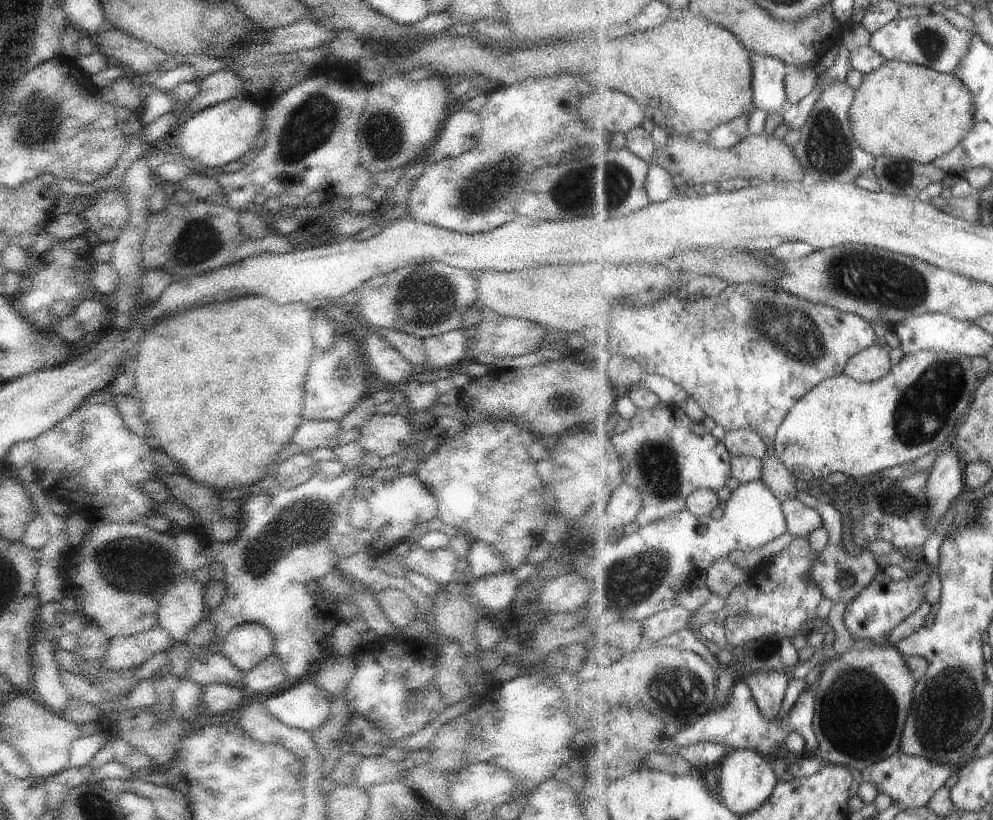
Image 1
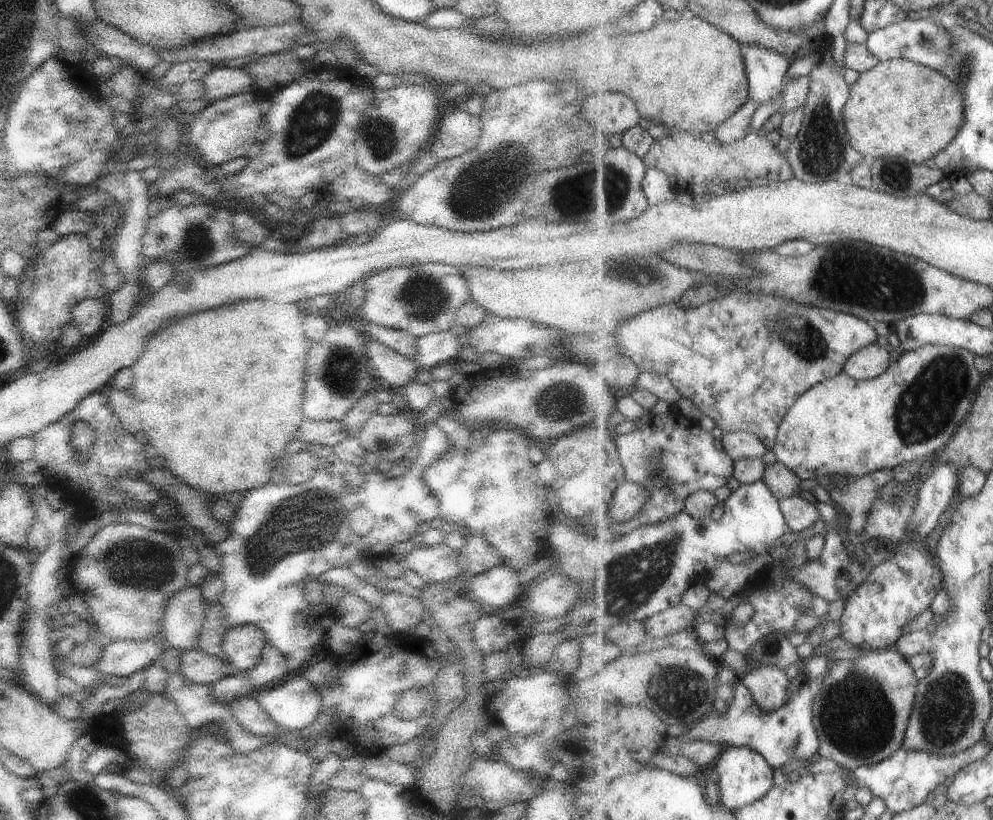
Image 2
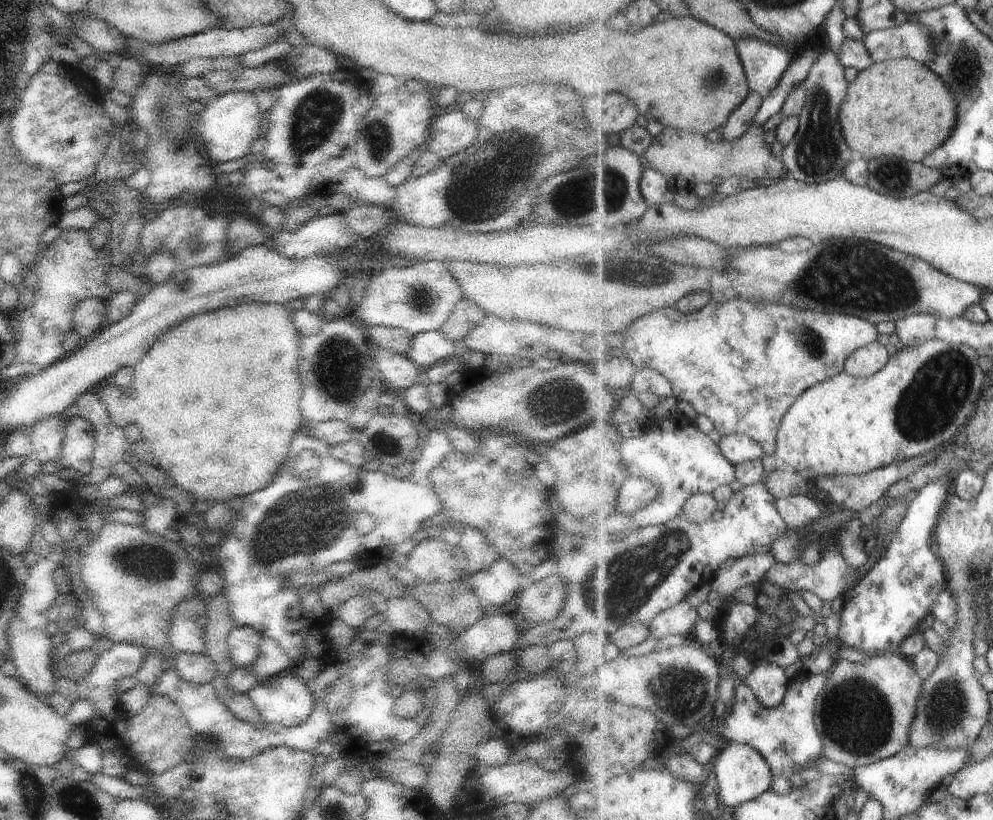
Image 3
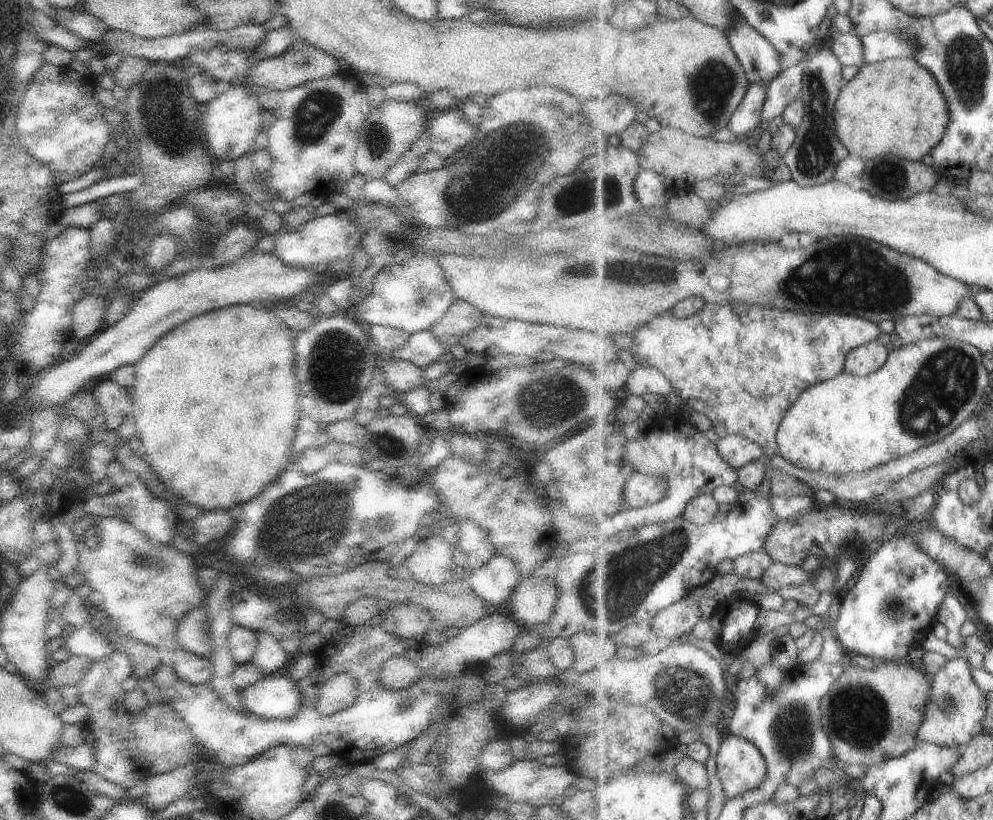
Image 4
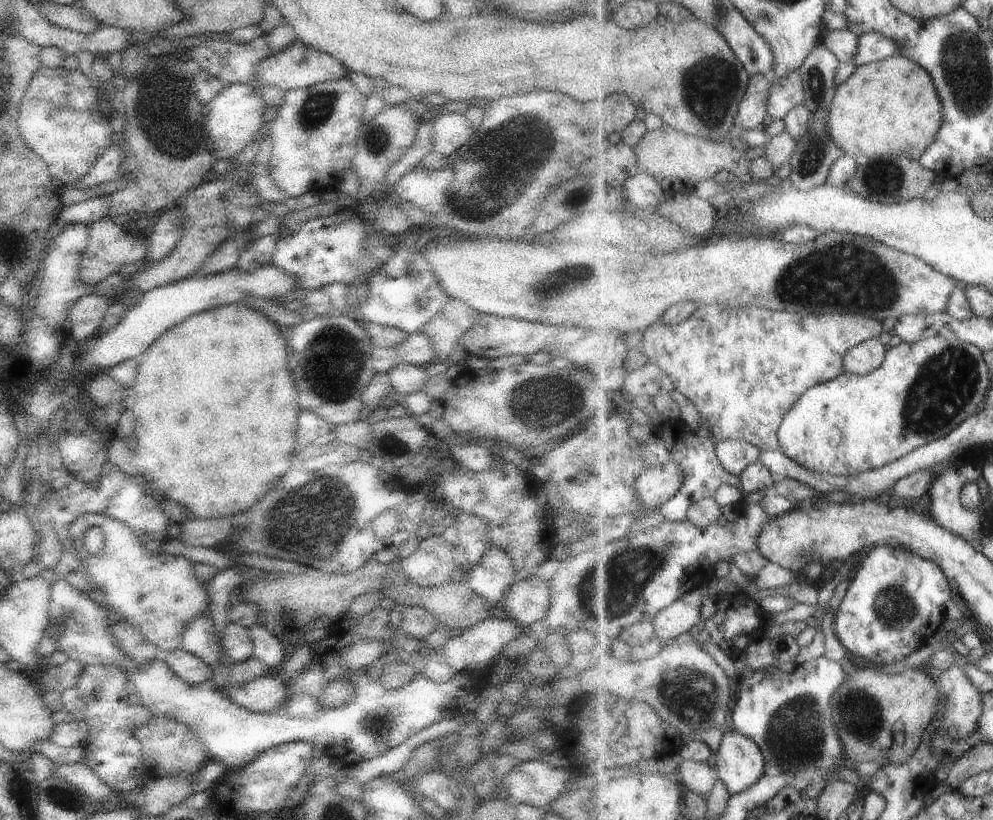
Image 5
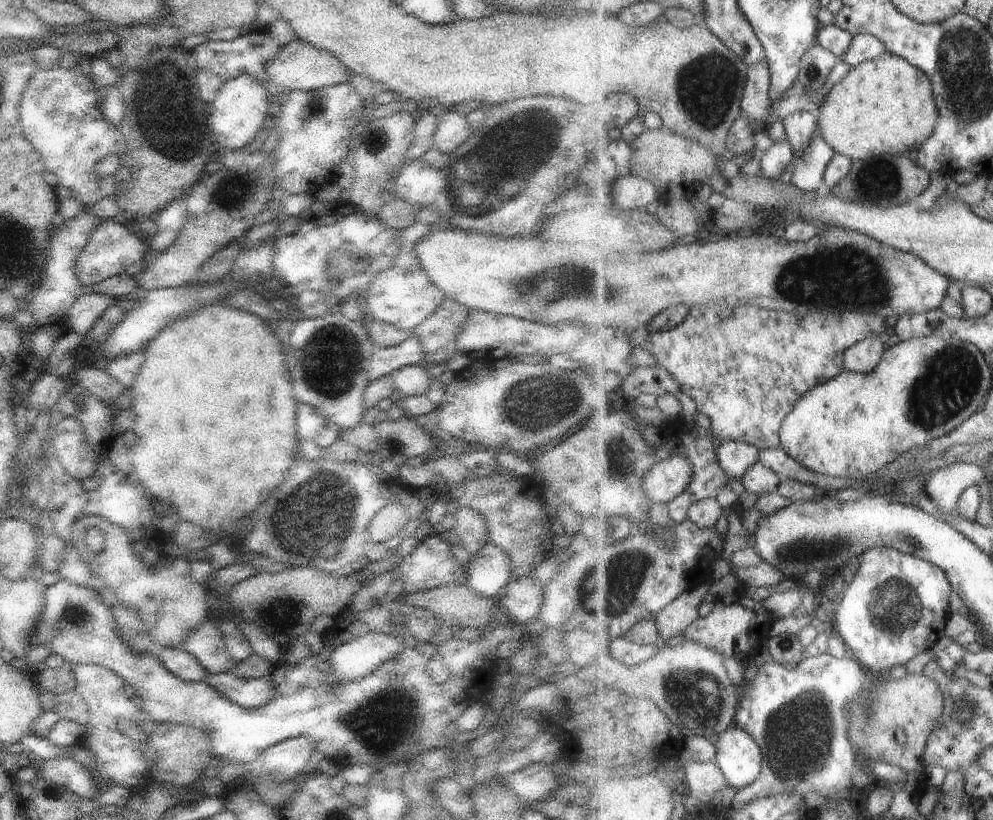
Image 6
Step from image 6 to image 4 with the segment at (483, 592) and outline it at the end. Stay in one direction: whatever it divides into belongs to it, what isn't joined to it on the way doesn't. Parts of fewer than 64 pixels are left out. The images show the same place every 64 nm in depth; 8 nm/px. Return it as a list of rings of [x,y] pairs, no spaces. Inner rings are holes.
[[[493,553],[485,564],[478,566],[466,578],[471,590],[482,598],[487,606],[501,608],[512,595],[520,581],[519,571],[513,561],[504,554]]]

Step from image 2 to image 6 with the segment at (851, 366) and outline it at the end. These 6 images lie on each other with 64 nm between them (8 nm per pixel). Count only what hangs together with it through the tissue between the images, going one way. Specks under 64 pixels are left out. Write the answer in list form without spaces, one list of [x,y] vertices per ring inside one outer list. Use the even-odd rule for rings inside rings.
[[[878,336],[863,339],[844,352],[845,368],[853,372],[871,372],[884,359],[887,350],[887,344],[881,342]]]

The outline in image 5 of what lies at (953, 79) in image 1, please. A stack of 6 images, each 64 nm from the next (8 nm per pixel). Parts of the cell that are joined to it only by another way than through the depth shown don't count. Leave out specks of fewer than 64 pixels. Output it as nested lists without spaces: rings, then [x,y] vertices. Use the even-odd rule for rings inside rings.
[[[901,54],[867,63],[836,88],[826,120],[833,143],[845,155],[871,159],[879,154],[906,156],[919,160],[936,139],[944,122],[941,102],[931,75],[920,64]]]

